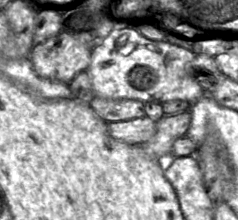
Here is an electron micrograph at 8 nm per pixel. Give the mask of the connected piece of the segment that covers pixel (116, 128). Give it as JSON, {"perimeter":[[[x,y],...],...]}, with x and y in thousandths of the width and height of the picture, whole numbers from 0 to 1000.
{"perimeter":[[[622,527],[555,545],[454,559],[454,600],[487,636],[550,659],[592,659],[630,636],[655,600],[655,555]]]}

